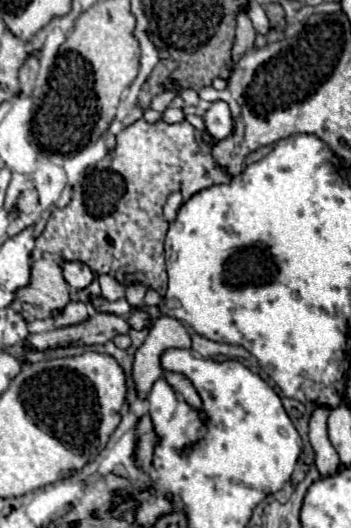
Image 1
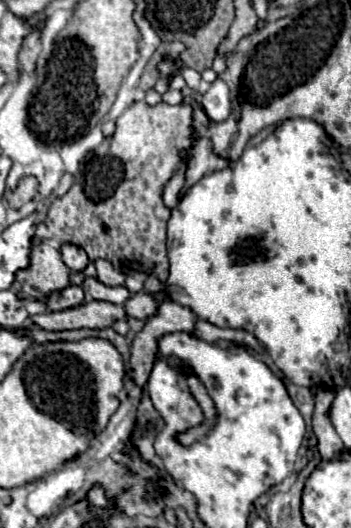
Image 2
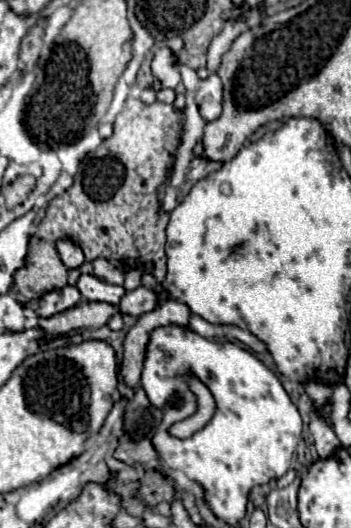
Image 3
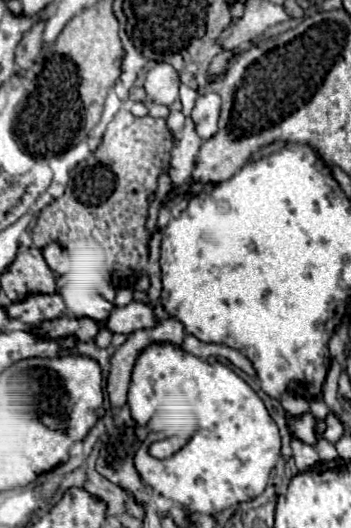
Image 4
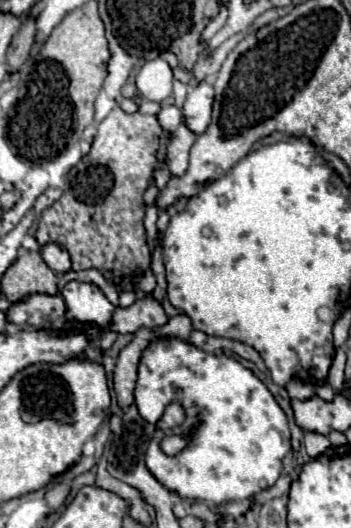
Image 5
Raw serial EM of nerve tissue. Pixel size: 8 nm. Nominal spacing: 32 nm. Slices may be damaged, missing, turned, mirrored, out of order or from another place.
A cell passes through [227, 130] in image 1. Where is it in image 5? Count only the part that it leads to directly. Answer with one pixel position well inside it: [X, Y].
[198, 109]

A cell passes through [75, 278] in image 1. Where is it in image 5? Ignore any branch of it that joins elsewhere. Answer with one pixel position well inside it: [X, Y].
[56, 257]

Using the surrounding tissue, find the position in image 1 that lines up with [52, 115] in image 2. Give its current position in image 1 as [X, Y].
[51, 129]

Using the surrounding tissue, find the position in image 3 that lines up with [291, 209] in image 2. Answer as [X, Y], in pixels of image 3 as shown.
[286, 209]

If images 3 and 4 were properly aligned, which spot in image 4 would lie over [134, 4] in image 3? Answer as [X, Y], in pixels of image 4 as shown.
[130, 21]

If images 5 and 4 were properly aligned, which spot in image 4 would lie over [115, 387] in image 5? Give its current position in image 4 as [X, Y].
[106, 387]

